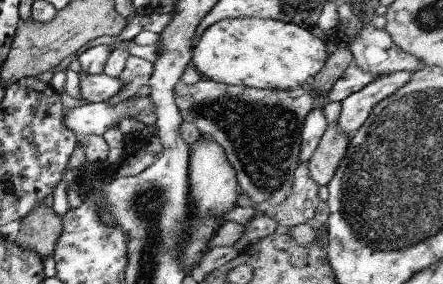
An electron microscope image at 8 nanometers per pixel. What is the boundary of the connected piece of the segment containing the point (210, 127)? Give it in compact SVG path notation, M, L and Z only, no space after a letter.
M200 77L194 84L184 84L181 81L176 83L174 104L176 104L182 121L194 124L202 135L211 137L216 144L222 146L230 166L234 169L240 192L254 204L268 202L269 212L271 212L290 194L292 172L298 162L302 122L313 107L312 102L316 98L316 94L310 90L313 83L313 80L310 79L302 86L292 88L292 90L268 90L246 85L227 85Z

